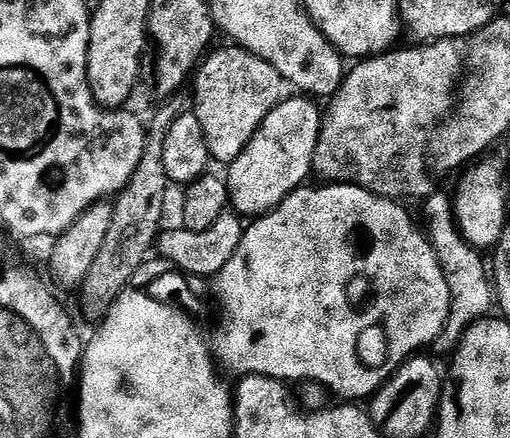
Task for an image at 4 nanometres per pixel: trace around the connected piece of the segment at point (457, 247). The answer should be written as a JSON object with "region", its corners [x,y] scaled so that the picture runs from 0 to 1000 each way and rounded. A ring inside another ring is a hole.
{"region":[[[859,434],[827,466],[831,493],[839,507],[839,521],[835,511],[839,541],[861,605],[867,607],[867,621],[875,632],[875,648],[882,664],[882,708],[878,710],[876,735],[871,740],[861,772],[843,790],[845,806],[849,801],[847,808],[859,817],[865,817],[863,813],[880,815],[892,804],[912,753],[929,733],[951,728],[963,715],[959,712],[963,699],[965,703],[969,699],[969,667],[955,605],[947,603],[941,589],[943,578],[910,548],[910,539],[904,537],[902,523],[894,514],[884,450],[869,438]]]}

